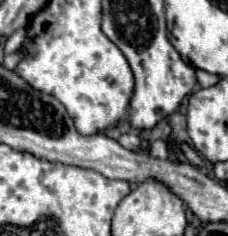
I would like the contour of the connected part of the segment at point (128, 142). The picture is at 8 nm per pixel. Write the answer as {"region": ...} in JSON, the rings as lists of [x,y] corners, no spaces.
{"region":[[[123,133],[117,141],[119,141],[121,147],[125,147],[129,151],[139,151],[139,147],[141,147],[141,139],[135,133]]]}

